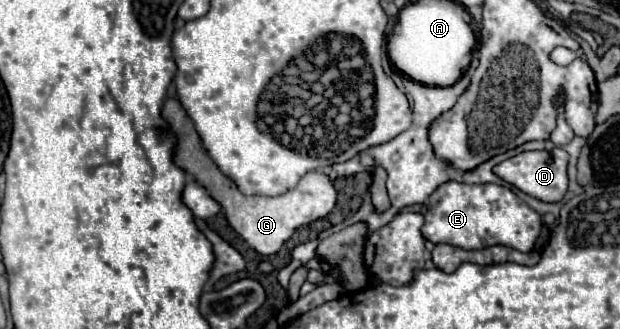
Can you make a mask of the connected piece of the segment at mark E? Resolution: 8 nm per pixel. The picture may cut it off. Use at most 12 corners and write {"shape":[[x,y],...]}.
{"shape":[[447,181],[421,231],[531,251],[541,217],[507,186]]}

